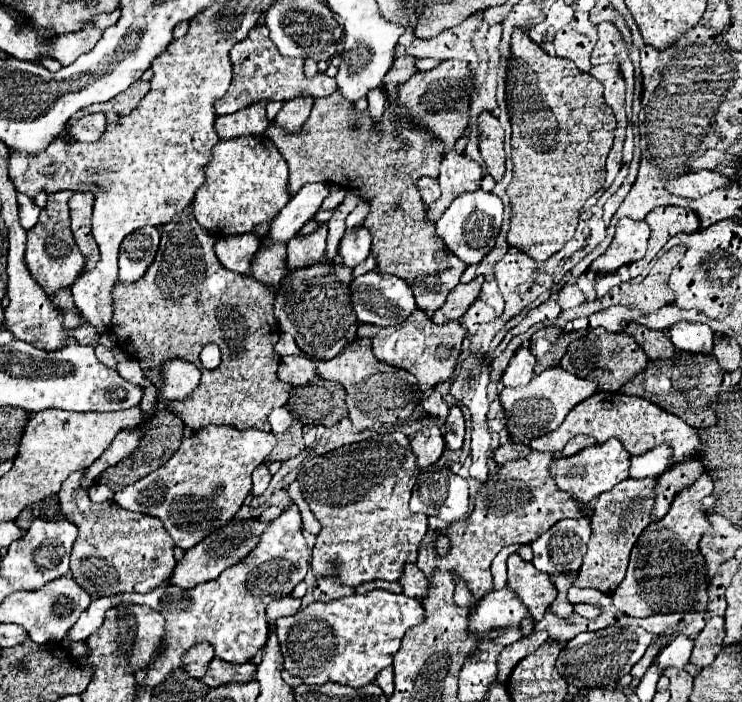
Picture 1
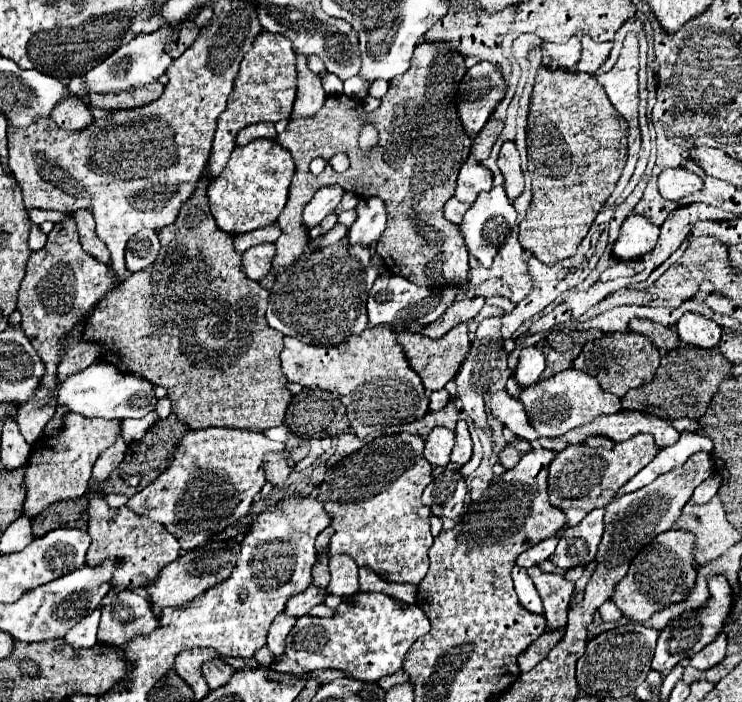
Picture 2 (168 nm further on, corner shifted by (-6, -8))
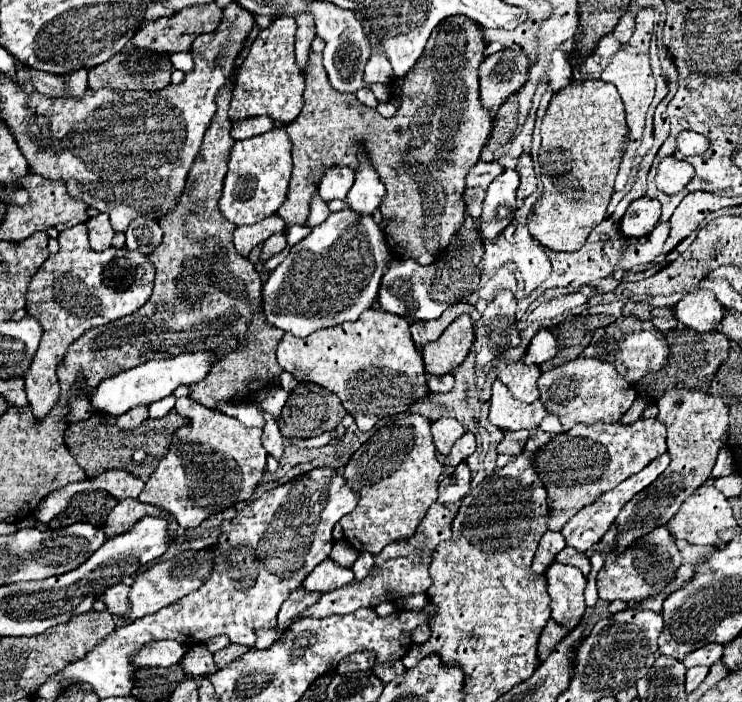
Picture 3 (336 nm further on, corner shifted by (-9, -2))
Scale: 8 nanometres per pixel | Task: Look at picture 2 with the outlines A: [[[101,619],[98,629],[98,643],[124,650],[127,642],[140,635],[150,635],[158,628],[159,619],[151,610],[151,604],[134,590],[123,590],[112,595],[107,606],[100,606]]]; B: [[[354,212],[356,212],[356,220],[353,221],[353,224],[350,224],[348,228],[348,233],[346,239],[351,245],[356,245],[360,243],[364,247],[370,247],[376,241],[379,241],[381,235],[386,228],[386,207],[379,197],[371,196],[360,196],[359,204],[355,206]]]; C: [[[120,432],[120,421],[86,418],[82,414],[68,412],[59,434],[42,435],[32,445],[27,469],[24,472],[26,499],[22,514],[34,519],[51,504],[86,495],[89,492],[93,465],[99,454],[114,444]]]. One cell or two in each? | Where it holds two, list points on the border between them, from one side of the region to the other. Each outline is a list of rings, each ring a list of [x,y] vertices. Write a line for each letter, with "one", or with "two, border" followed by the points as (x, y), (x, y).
A: one
B: one
C: one

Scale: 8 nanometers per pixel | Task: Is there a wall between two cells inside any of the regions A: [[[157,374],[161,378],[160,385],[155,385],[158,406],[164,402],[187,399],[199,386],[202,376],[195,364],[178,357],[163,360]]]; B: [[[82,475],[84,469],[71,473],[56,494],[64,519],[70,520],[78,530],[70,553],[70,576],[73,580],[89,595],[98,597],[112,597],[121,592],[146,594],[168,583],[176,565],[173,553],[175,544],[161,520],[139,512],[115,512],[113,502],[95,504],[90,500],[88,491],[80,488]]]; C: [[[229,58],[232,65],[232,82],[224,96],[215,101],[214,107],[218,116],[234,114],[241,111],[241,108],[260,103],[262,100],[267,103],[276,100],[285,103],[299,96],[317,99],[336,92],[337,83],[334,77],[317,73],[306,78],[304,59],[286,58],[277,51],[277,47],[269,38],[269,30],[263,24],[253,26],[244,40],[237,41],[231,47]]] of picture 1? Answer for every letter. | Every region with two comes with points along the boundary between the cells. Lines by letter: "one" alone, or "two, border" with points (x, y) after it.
A: one
B: one
C: one

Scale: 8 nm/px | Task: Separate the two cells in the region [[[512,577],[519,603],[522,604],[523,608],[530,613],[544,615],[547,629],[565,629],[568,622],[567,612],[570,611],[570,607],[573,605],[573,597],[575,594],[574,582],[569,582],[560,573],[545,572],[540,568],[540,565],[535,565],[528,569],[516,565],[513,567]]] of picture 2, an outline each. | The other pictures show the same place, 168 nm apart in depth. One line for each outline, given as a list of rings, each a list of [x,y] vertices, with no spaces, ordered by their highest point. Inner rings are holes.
[[[516,565],[513,567],[512,577],[514,587],[519,598],[519,603],[530,613],[544,615],[544,606],[542,600],[535,589],[535,584],[531,577],[527,575],[527,569]]]
[[[540,565],[528,568],[527,575],[533,580],[542,600],[547,629],[565,629],[567,612],[573,605],[574,582],[569,582],[560,573],[545,572]]]

